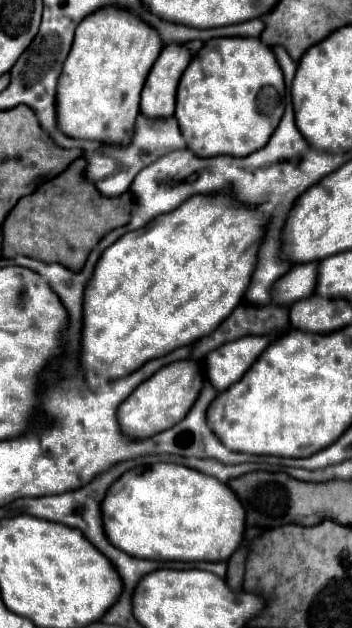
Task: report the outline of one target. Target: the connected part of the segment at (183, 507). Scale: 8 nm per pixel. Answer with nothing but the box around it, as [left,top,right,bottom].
[102,463,246,561]

